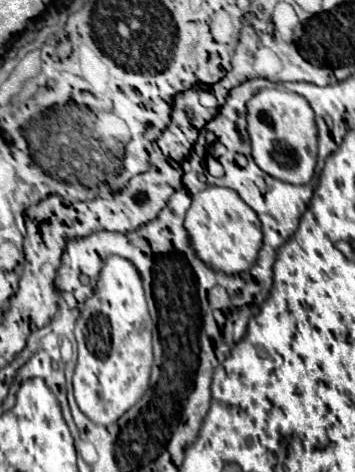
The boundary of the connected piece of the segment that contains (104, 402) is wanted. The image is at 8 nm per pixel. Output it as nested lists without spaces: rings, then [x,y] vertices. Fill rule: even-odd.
[[[108,257],[100,271],[96,293],[86,301],[74,329],[78,341],[74,397],[90,421],[112,425],[140,401],[150,384],[153,330],[154,322],[146,307],[142,279],[136,267],[128,259]]]

